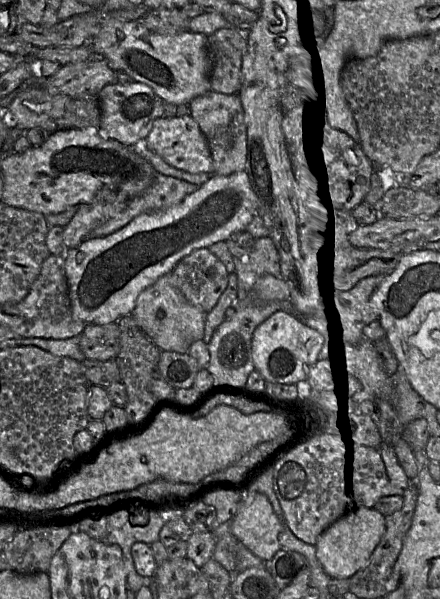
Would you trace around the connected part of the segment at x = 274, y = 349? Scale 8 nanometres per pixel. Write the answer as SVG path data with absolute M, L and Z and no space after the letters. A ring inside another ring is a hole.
M275 312L254 331L251 350L254 369L267 382L279 385L297 385L307 380L309 354L314 347L314 332L297 317Z

